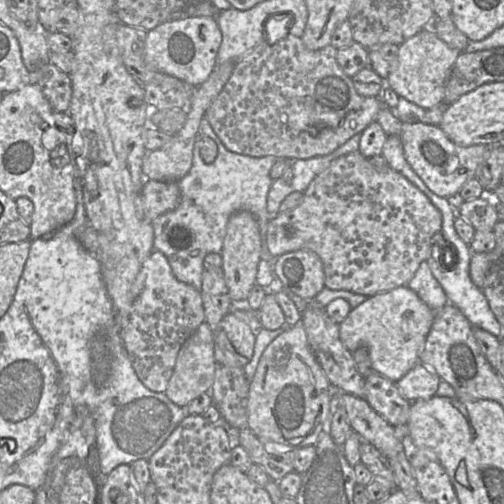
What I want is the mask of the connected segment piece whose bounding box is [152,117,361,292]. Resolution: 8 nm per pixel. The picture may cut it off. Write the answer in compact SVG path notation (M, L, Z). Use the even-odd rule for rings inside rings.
M204 117L200 122L199 134L197 135L193 149L192 166L189 172L182 179L177 181L181 193L180 203L175 209L158 216L152 222L154 230L154 250L158 250L166 256L173 275L178 281L188 284L201 292L205 256L209 253L221 252L229 218L236 212L248 211L256 218L261 237L261 259L258 264L256 284L263 288L274 287L276 284L276 279L273 273L273 261L275 258L273 258L273 256L268 252L266 245L266 233L270 215L280 213L279 207L285 197L292 192L304 192L311 181L326 169L333 160L348 153L359 151L360 139L361 133L354 135L342 146L328 155L316 156L309 159L293 160L291 162L293 178L290 183L286 183L281 177L275 180L270 178L270 170L276 162L277 157L253 157L228 150L213 130L209 121ZM203 136L210 137L218 146L218 155L214 162L210 164L205 163L200 155L201 139Z

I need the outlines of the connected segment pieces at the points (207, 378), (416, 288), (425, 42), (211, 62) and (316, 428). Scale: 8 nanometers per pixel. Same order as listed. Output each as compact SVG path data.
M204 321L183 343L178 352L174 371L165 391L173 403L186 408L192 400L204 392L210 393L215 375L214 348L213 332L207 322Z
M427 261L421 262L407 287L414 291L433 311L438 311L449 303L443 288L433 276Z
M423 29L399 45L395 64L385 83L399 97L426 110L433 108L444 101L446 82L460 53L444 43L433 29Z
M216 17L170 19L147 32L144 58L148 68L174 76L194 87L204 83L217 65L222 33Z
M301 323L293 325L287 328L283 333L278 335L264 350L260 361L258 363L256 373L250 382L249 388L249 397L248 397L248 422L247 427L264 443L273 443L275 446L279 446L279 448L285 448L290 450L298 450L300 448L304 448L306 446L316 445L321 432L330 432L330 420L331 416L329 416L330 411L330 400L333 396L333 389L335 389L329 380L327 379L324 371L319 364L318 360L314 356L311 351L306 332Z

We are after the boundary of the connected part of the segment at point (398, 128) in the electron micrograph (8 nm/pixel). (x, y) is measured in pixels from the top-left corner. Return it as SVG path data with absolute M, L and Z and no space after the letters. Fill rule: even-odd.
M386 105L381 107L376 122L381 125L387 136L398 135L400 137L406 161L425 185L439 197L447 198L458 193L467 181L475 177L477 167L488 156L490 146L480 144L459 146L452 142L439 126L422 122L402 122ZM451 155L456 155L459 162L454 171L448 172Z

